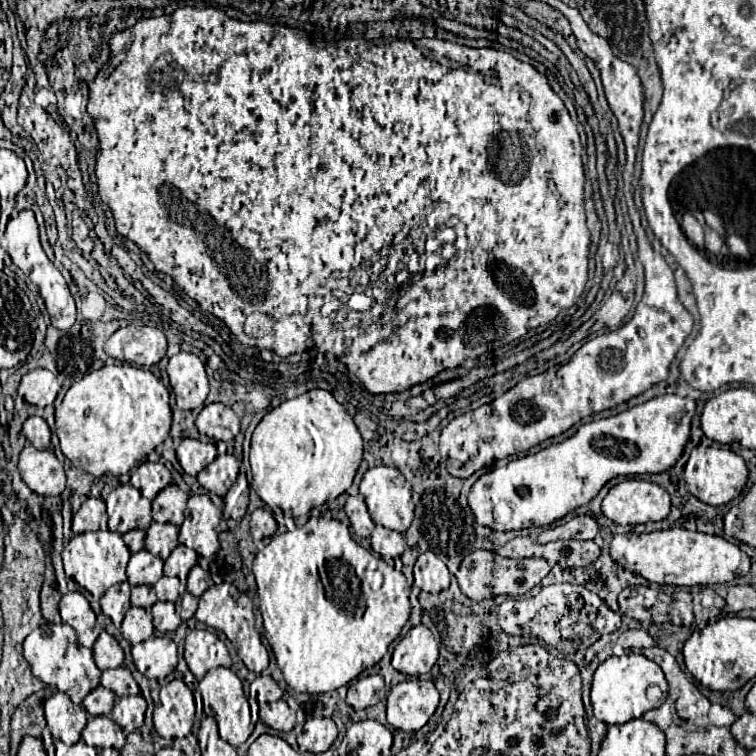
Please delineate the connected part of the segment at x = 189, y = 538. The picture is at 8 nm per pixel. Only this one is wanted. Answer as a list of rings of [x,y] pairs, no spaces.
[[[192,495],[186,507],[186,519],[180,527],[180,543],[194,549],[200,557],[212,557],[220,549],[218,523],[222,511],[208,495]]]

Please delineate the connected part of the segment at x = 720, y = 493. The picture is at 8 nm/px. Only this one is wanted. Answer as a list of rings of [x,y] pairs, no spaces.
[[[705,436],[701,441],[700,447],[694,447],[692,449],[692,455],[690,455],[688,463],[686,463],[686,471],[684,471],[686,487],[688,487],[688,491],[694,497],[698,497],[700,501],[704,501],[708,505],[724,505],[724,503],[730,503],[746,487],[746,481],[748,481],[746,463],[734,451],[710,447],[712,446],[712,440]]]

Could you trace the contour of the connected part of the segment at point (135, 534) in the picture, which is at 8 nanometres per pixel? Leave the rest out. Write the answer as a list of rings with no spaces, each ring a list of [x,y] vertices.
[[[134,529],[134,531],[128,531],[128,533],[124,533],[122,537],[124,537],[124,543],[128,545],[128,549],[130,549],[132,553],[136,553],[136,551],[144,549],[146,531],[142,531],[142,529]]]

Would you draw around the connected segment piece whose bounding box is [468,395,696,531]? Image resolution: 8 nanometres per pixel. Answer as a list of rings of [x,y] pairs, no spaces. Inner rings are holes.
[[[660,395],[614,417],[590,421],[562,443],[550,445],[534,455],[510,461],[504,467],[496,467],[494,471],[482,475],[472,485],[472,491],[468,495],[468,503],[476,517],[476,523],[486,525],[494,531],[518,531],[532,525],[544,527],[556,519],[562,519],[566,513],[578,509],[580,505],[588,503],[614,477],[668,471],[680,459],[684,445],[688,443],[694,413],[696,403],[692,399],[678,395]]]

